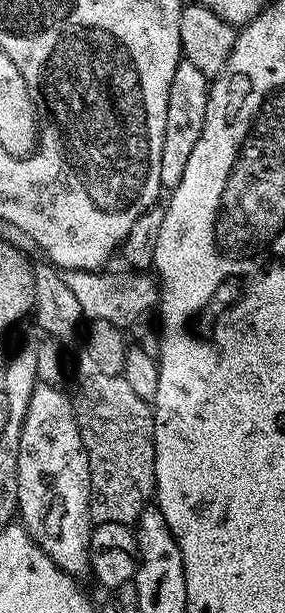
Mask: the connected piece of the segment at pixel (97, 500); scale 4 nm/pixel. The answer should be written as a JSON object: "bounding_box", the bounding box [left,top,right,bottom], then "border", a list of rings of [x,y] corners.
{"bounding_box":[73,374,155,524],"border":[[[88,374],[88,379],[79,387],[79,392],[73,395],[73,406],[75,408],[75,420],[81,433],[83,448],[89,461],[89,473],[91,474],[91,518],[95,523],[126,523],[134,524],[141,517],[141,513],[147,510],[155,494],[155,413],[150,402],[142,400],[133,393],[132,386],[129,385],[122,375],[97,375]]]}

